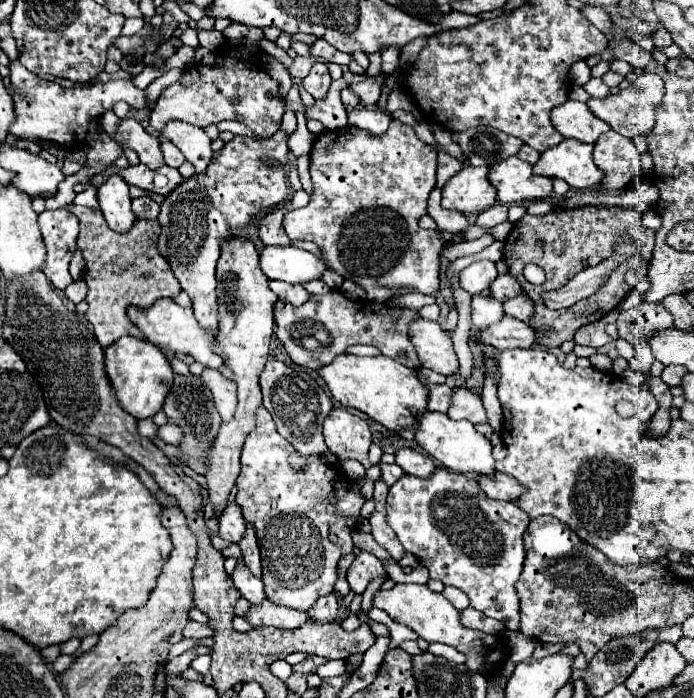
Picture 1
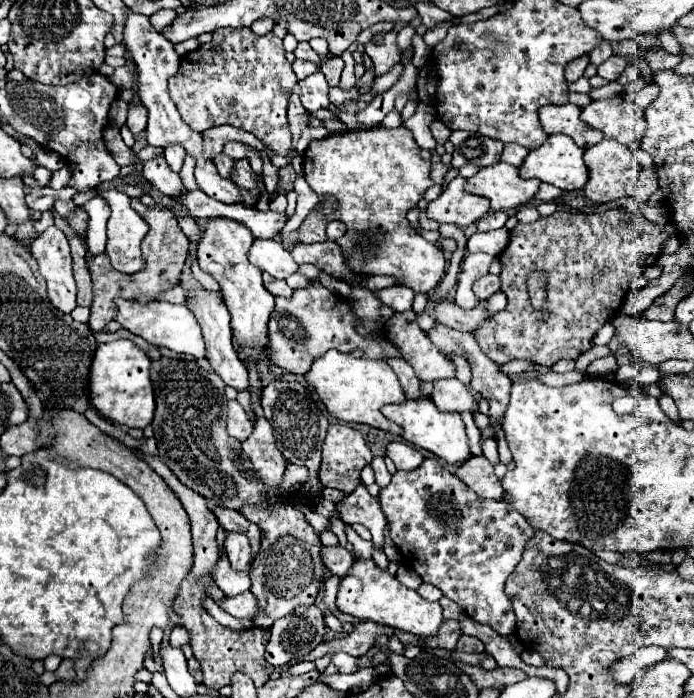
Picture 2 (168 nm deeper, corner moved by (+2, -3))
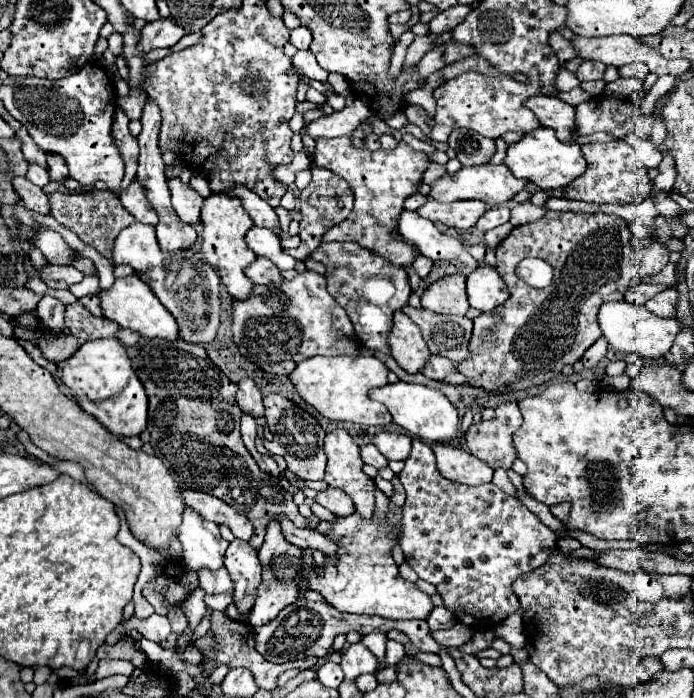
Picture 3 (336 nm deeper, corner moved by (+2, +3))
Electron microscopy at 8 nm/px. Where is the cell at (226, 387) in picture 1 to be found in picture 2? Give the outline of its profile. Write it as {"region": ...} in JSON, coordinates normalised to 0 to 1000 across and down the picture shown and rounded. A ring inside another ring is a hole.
{"region":[[[339,572],[327,577],[327,617],[333,626],[344,632],[353,632],[365,620],[365,606],[359,603],[353,586]]]}

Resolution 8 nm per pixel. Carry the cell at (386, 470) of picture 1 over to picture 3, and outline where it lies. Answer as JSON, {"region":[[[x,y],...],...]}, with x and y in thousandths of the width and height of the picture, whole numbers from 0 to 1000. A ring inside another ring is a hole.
{"region":[[[537,635],[517,640],[517,649],[520,649],[520,658],[523,658],[523,663],[529,663],[529,666],[537,666],[540,672],[558,669],[558,658],[555,658],[555,655],[549,655],[546,643],[543,643]]]}

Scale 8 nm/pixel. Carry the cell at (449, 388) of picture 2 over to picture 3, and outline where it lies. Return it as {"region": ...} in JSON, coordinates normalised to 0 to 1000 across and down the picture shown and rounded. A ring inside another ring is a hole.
{"region":[[[621,509],[618,517],[612,520],[612,529],[607,529],[607,534],[618,543],[627,543],[627,546],[638,546],[647,534],[653,534],[656,526],[647,514],[635,511],[635,509]]]}

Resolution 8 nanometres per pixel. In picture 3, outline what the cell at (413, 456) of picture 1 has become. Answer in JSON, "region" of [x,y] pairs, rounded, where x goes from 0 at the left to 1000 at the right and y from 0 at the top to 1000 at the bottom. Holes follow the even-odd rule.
{"region":[[[549,617],[537,626],[537,638],[555,652],[558,660],[581,660],[592,646],[592,626],[572,617]]]}

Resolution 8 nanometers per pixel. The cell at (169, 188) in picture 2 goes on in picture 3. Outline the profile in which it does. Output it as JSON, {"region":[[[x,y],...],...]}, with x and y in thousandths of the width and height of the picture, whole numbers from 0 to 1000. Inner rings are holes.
{"region":[[[246,256],[244,259],[244,274],[246,274],[246,285],[249,285],[249,299],[255,305],[255,311],[269,319],[269,322],[284,322],[290,319],[287,311],[287,299],[293,294],[293,282],[287,277],[281,277],[272,262],[261,262],[258,256]]]}

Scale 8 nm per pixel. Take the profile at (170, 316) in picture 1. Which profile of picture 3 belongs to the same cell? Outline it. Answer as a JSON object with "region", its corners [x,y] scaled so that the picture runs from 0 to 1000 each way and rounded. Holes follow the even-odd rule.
{"region":[[[192,391],[186,397],[177,400],[166,400],[163,411],[154,417],[143,417],[143,428],[146,428],[146,446],[154,457],[171,463],[171,468],[177,471],[192,471],[197,477],[203,477],[206,483],[229,483],[229,486],[241,486],[241,489],[255,489],[255,460],[249,451],[244,451],[244,446],[229,434],[229,428],[220,423],[220,417]]]}

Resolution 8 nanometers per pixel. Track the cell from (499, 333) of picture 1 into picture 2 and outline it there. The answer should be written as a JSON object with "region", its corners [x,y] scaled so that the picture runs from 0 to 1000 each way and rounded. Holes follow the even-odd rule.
{"region":[[[635,431],[627,437],[627,457],[644,468],[653,468],[659,474],[676,474],[682,477],[684,468],[690,468],[696,460],[705,457],[702,448],[702,431],[693,431],[684,443],[670,446],[659,440],[653,431]]]}

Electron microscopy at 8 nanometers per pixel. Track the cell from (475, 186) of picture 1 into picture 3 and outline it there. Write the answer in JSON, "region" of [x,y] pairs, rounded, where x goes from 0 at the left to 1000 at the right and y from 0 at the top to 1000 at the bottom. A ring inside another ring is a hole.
{"region":[[[618,285],[601,305],[624,319],[638,319],[656,328],[676,328],[682,325],[693,308],[699,305],[699,291],[693,288],[653,288],[653,291],[633,291]]]}

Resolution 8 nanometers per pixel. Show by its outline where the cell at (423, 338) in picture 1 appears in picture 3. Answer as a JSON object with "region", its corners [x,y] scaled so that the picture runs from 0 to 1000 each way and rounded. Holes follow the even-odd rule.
{"region":[[[581,446],[566,448],[561,500],[572,523],[586,534],[604,534],[621,509],[607,483],[607,474],[589,454],[584,454]]]}

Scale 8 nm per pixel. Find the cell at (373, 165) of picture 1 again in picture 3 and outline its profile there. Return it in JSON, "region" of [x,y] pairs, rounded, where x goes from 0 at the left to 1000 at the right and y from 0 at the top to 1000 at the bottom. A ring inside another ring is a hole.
{"region":[[[486,196],[486,199],[457,199],[454,211],[454,228],[460,239],[468,239],[480,245],[483,251],[494,254],[512,279],[512,297],[509,305],[488,322],[477,325],[465,345],[512,345],[526,357],[535,357],[563,374],[566,380],[586,383],[598,374],[604,365],[598,354],[581,348],[581,342],[572,337],[572,317],[581,302],[581,288],[595,279],[607,262],[607,254],[618,236],[618,228],[612,219],[598,216],[584,202],[575,205],[572,213],[558,216],[529,216],[529,213],[512,213],[503,196]]]}

